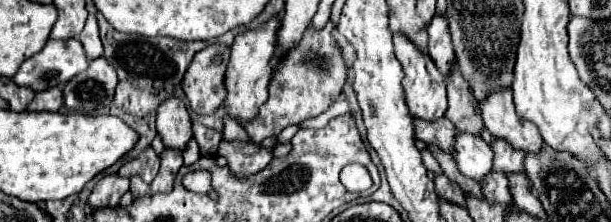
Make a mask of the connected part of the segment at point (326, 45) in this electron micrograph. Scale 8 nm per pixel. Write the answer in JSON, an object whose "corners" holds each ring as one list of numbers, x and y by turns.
{"corners":[[328,21,320,31,310,25,300,43,296,43,290,51,286,51,284,57,280,57,268,87,266,103,258,111,258,117,250,121,250,125,242,125,250,141,260,143,270,135,278,135,288,125,298,125,304,119,318,117,332,105,338,95,342,95,342,87,348,75,348,63,344,61,342,49,334,43,334,27,336,25,332,21]]}

